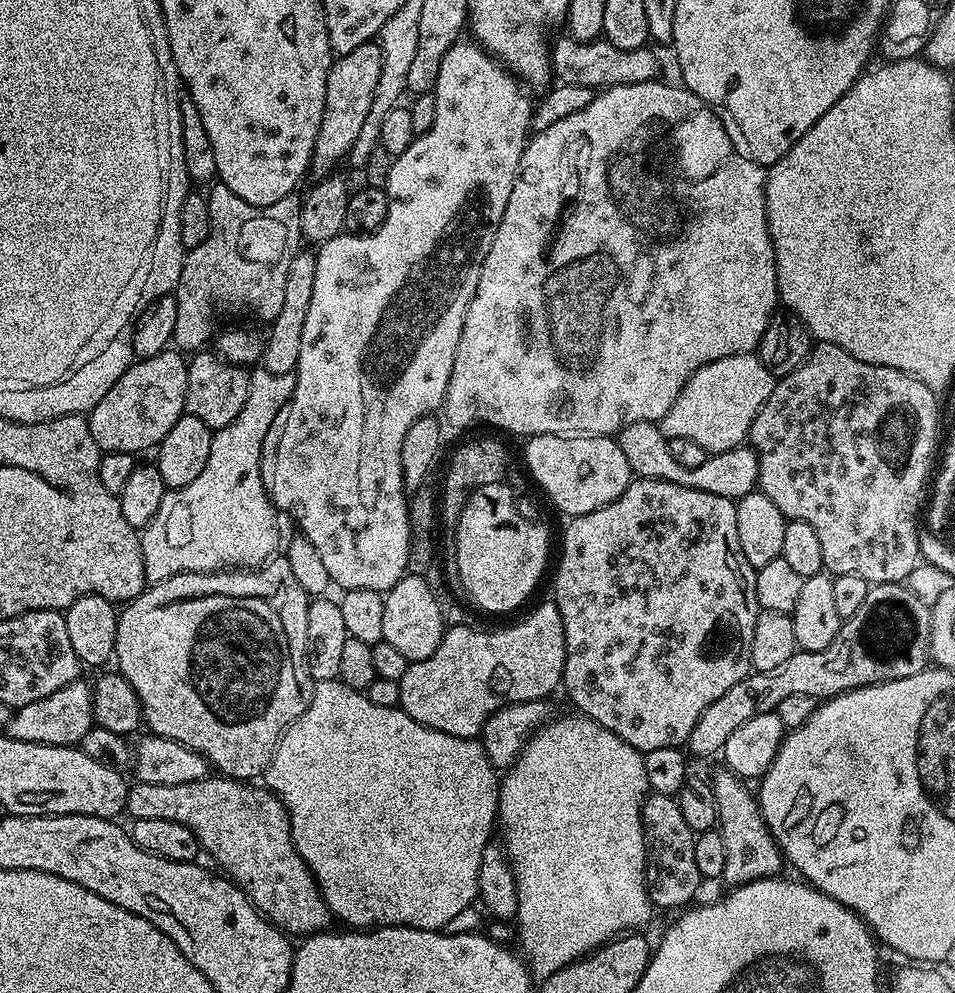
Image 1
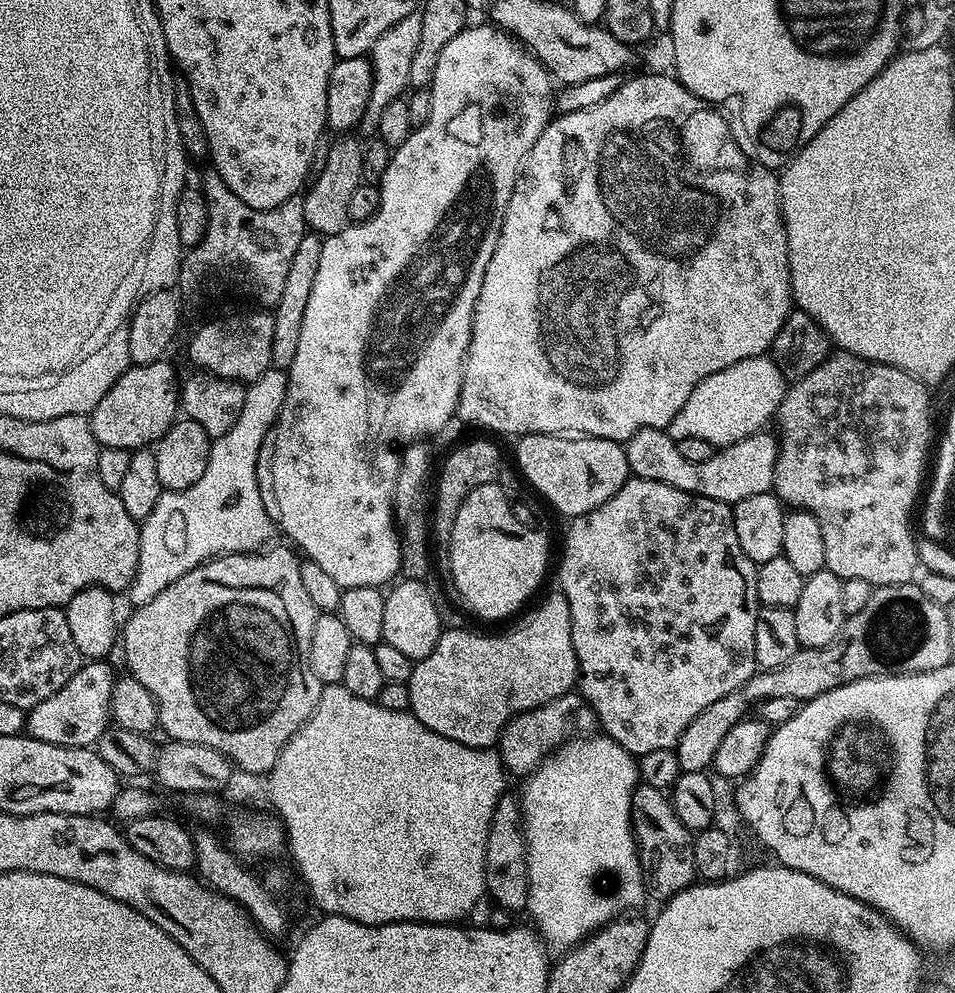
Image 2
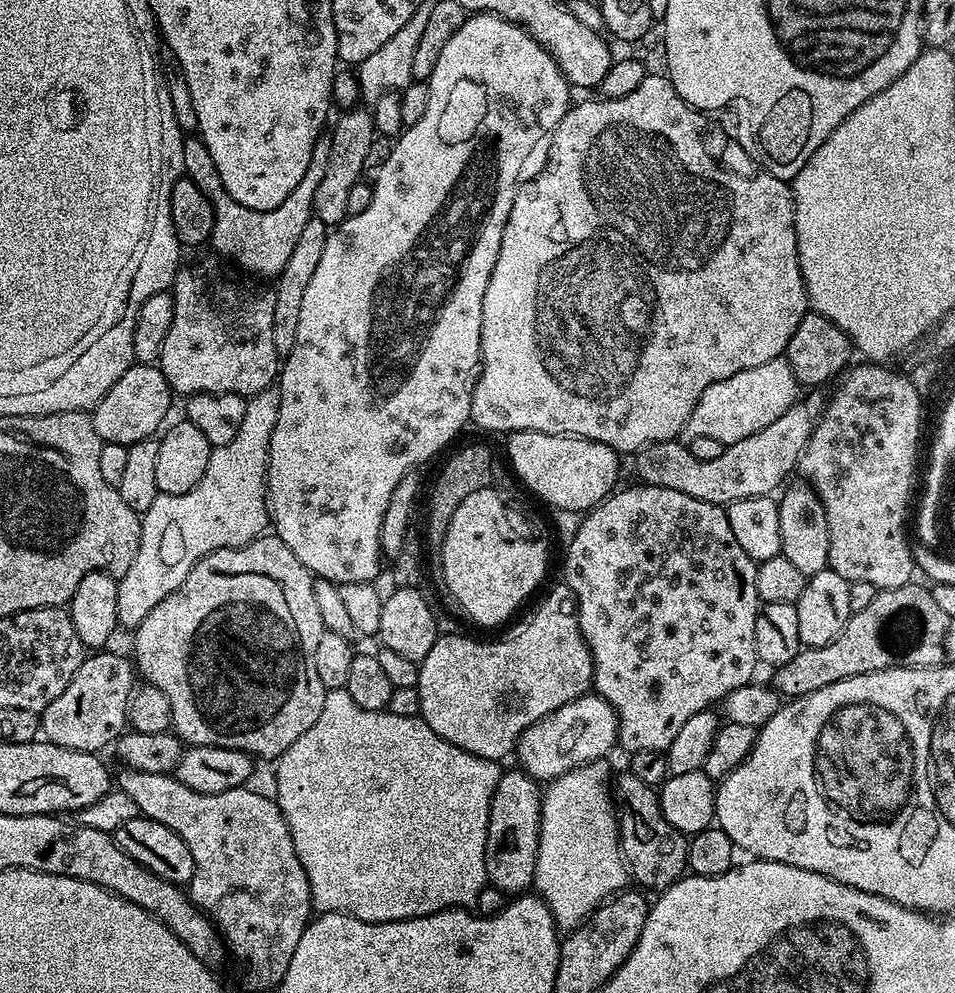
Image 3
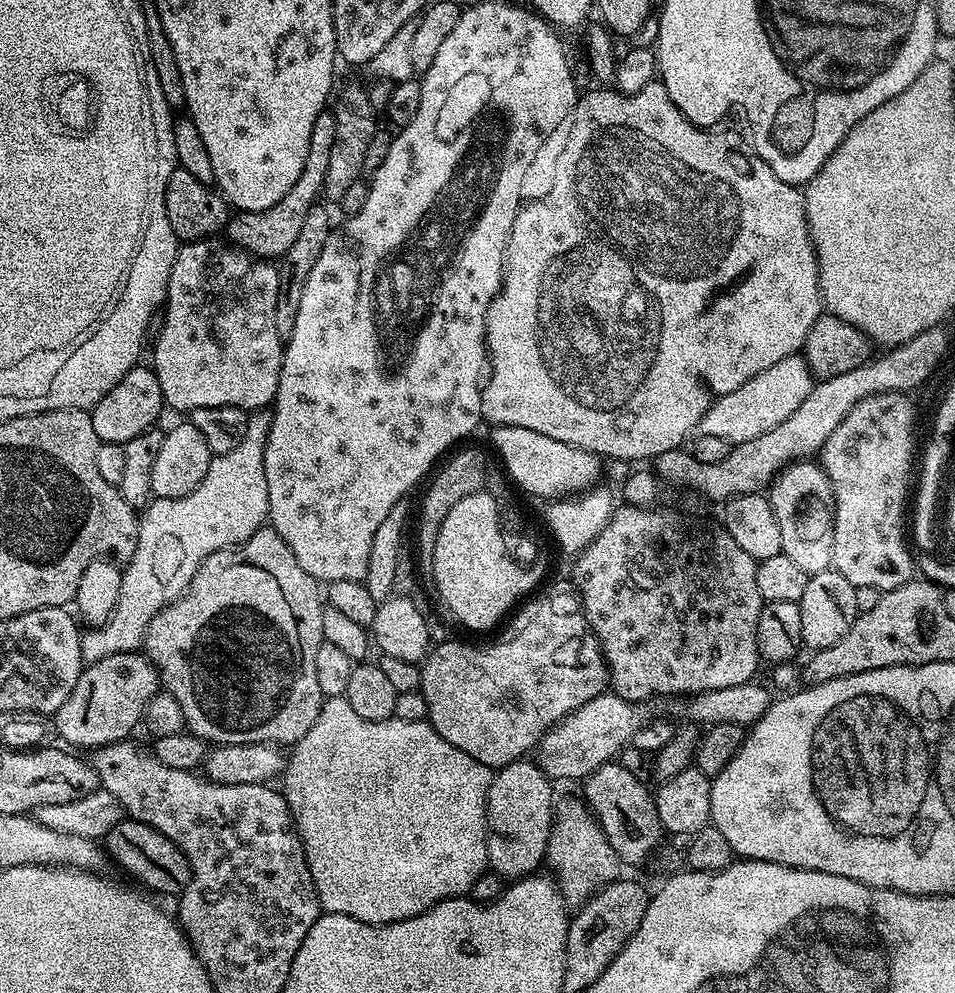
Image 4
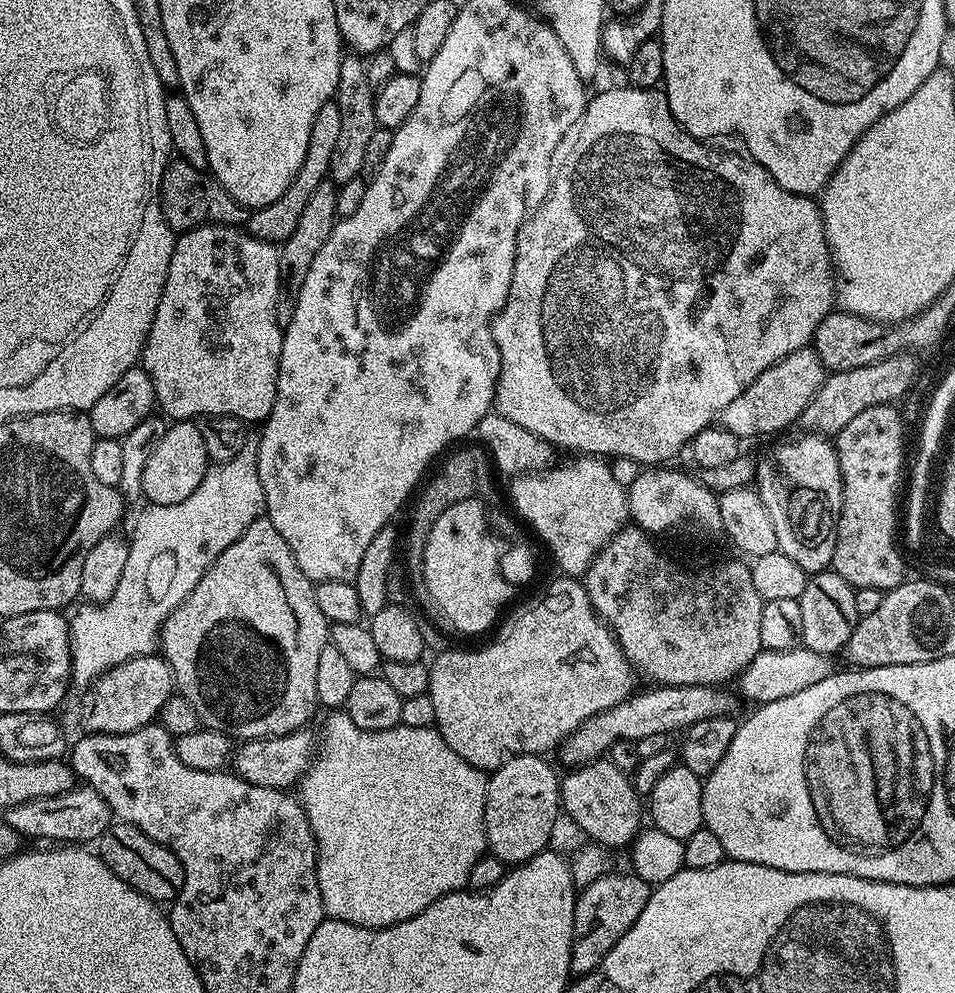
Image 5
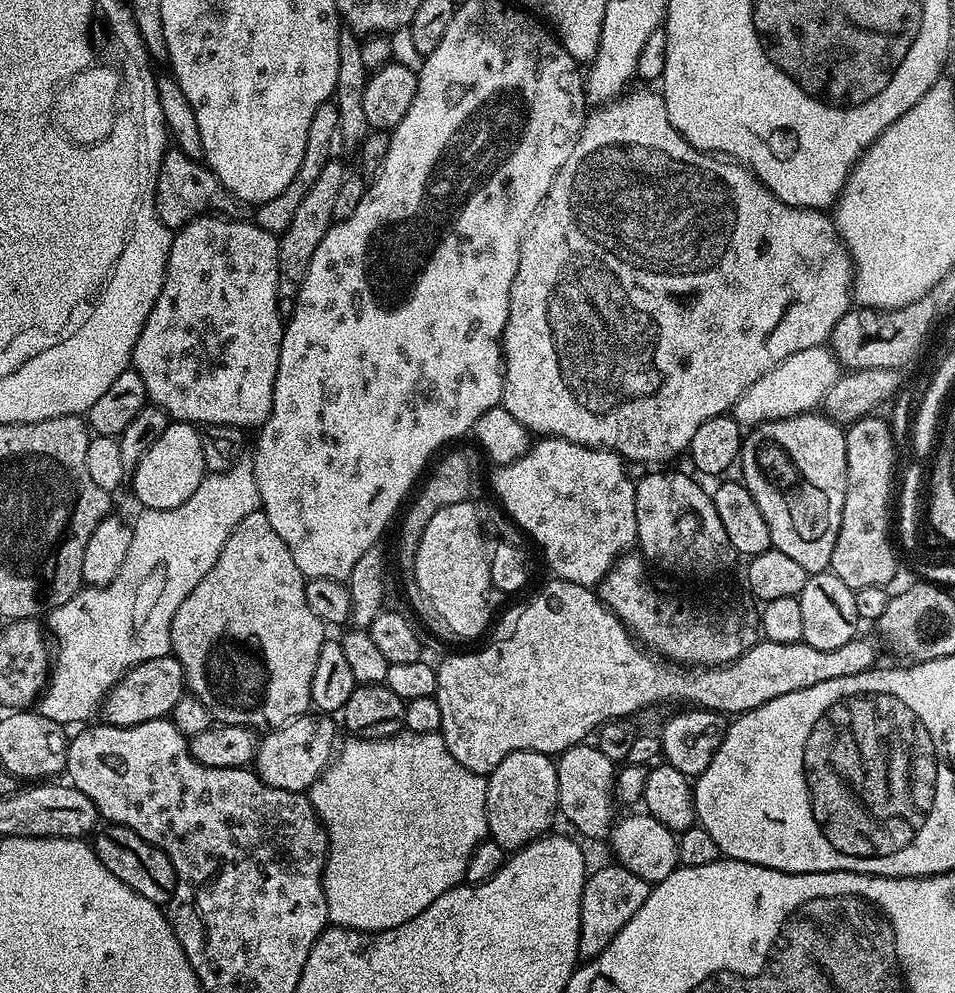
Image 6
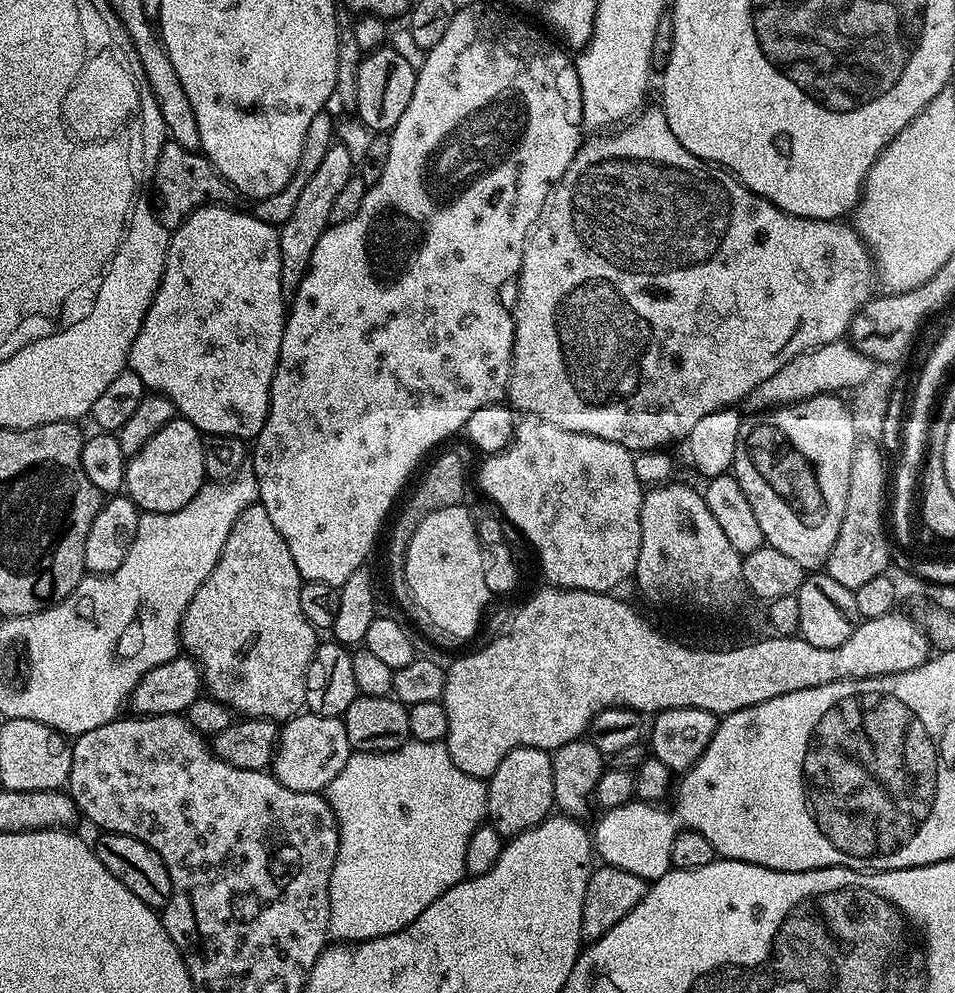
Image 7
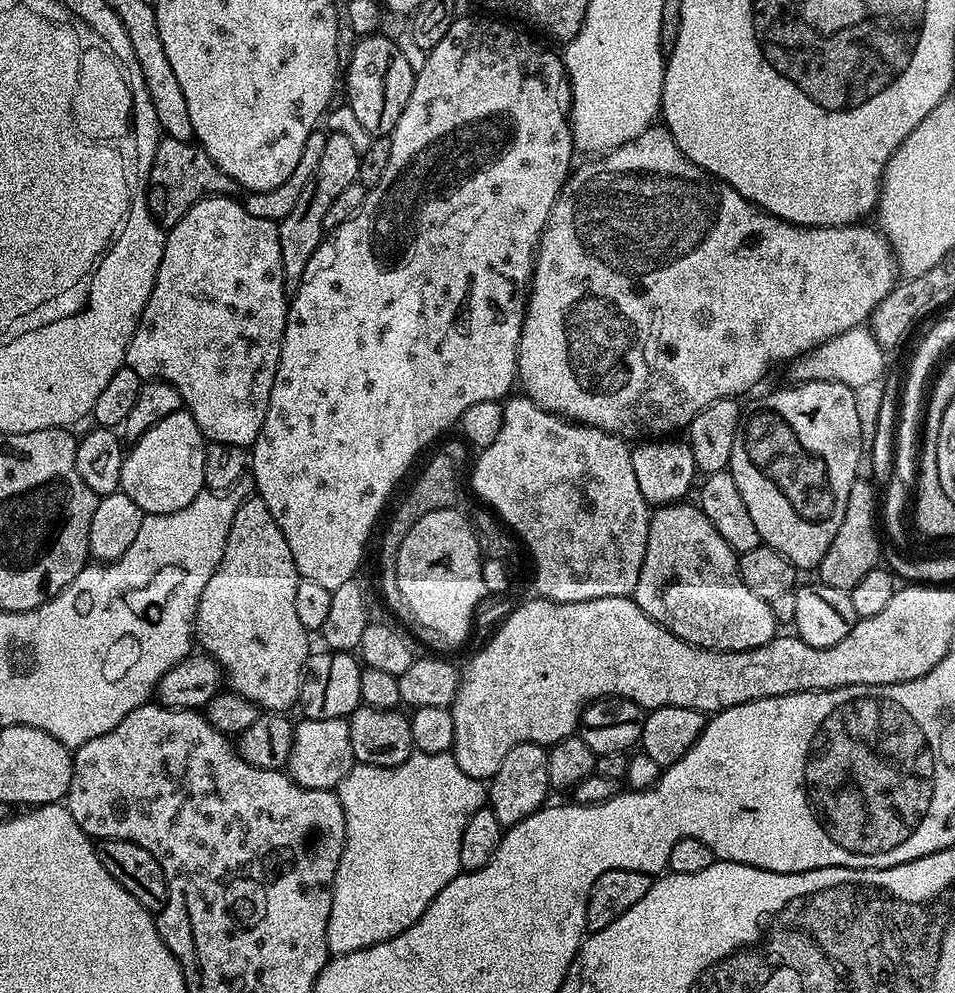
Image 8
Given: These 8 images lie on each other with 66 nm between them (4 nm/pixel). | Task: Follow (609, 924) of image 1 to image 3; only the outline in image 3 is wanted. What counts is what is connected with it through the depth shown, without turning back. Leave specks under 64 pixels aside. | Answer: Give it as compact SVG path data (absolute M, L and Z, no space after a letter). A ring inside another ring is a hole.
M584 764L570 770L551 781L542 792L534 888L560 930L577 928L604 901L611 900L617 892L625 891L627 884L624 883L629 883L630 880L628 865L624 863L624 853L620 850L618 816L614 811L614 800L610 795L610 776L608 780L608 768L605 764Z

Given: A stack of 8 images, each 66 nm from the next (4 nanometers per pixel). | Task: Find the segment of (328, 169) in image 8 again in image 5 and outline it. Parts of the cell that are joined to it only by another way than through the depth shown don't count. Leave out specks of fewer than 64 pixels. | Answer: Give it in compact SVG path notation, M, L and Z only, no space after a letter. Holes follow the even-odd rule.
M331 179L322 182L314 194L310 194L310 202L306 202L302 215L298 217L298 226L294 226L294 234L286 238L280 245L280 285L276 299L276 317L281 326L286 326L290 318L294 318L294 306L298 302L298 290L302 290L302 282L306 274L310 274L310 266L314 262L314 254L322 250L326 238L330 238L332 227L337 222L336 214L337 185Z

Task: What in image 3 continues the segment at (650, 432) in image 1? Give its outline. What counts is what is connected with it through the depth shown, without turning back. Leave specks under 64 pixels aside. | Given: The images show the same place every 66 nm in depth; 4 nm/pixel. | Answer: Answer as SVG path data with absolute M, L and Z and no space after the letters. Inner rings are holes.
M816 396L803 400L804 397L792 404L790 410L786 410L778 422L770 422L766 430L758 430L758 434L750 434L750 438L742 438L742 442L725 446L722 454L710 462L694 458L694 454L690 454L688 447L679 439L647 444L634 456L639 479L666 490L682 490L682 494L690 494L690 498L702 498L702 502L714 502L721 506L742 498L772 496L775 488L794 472L812 436L812 429L822 415L822 400Z

